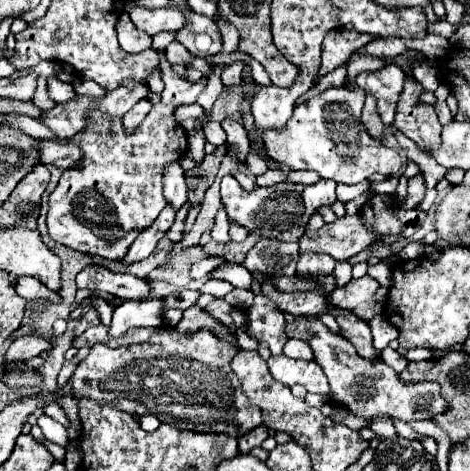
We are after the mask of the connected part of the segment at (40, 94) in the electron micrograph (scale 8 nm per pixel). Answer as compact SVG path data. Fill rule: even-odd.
M39 78L39 84L37 84L37 90L35 90L35 96L31 100L35 106L39 106L41 110L49 110L51 106L55 106L55 102L47 96L47 88L45 88L45 78Z

